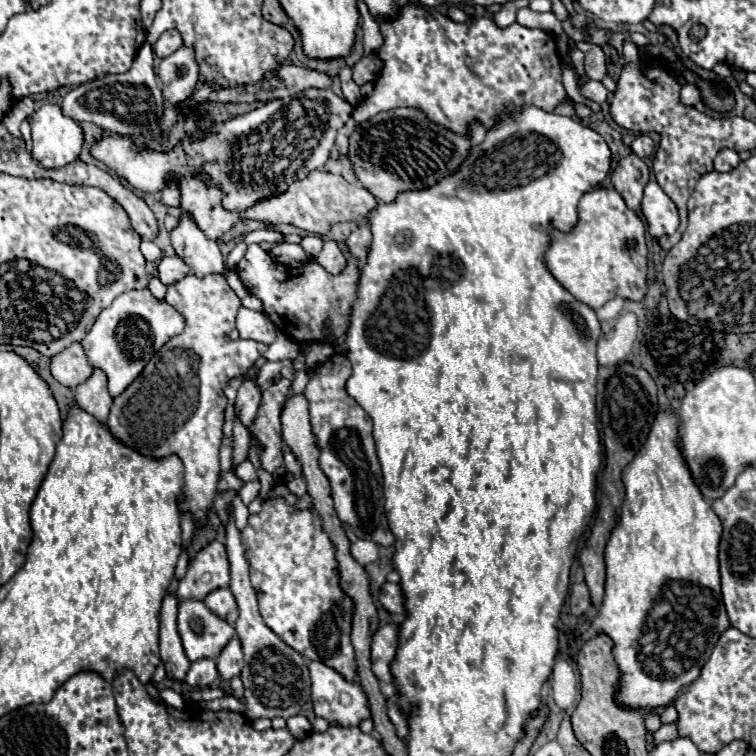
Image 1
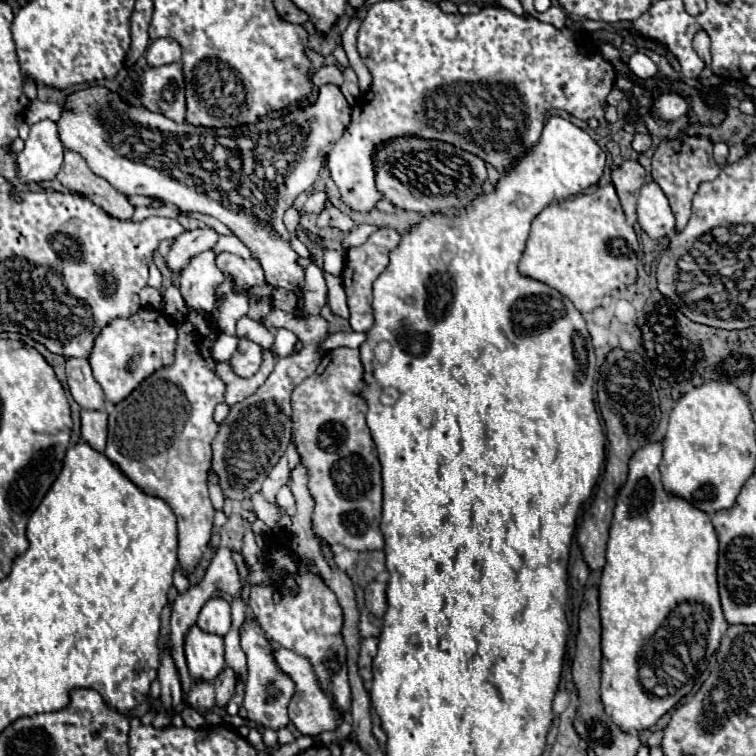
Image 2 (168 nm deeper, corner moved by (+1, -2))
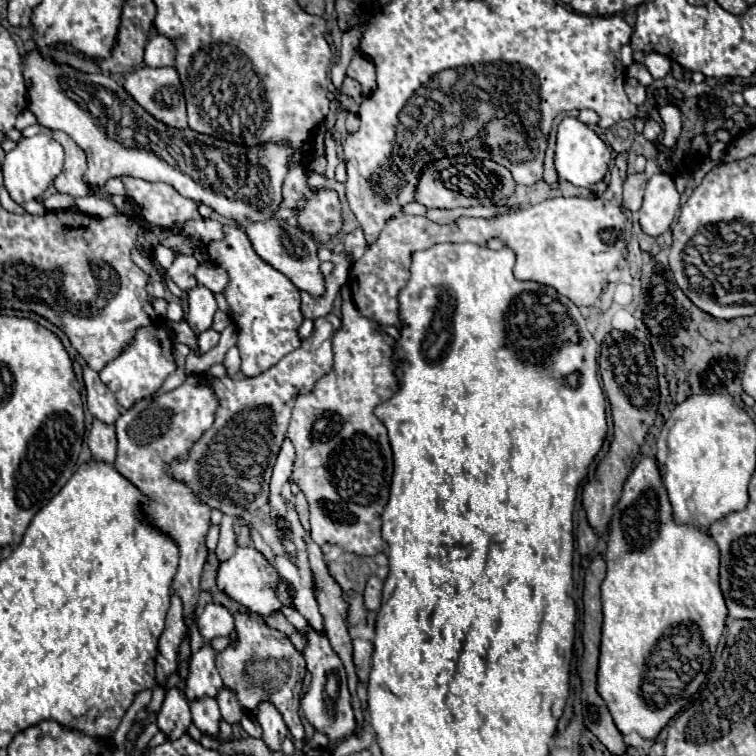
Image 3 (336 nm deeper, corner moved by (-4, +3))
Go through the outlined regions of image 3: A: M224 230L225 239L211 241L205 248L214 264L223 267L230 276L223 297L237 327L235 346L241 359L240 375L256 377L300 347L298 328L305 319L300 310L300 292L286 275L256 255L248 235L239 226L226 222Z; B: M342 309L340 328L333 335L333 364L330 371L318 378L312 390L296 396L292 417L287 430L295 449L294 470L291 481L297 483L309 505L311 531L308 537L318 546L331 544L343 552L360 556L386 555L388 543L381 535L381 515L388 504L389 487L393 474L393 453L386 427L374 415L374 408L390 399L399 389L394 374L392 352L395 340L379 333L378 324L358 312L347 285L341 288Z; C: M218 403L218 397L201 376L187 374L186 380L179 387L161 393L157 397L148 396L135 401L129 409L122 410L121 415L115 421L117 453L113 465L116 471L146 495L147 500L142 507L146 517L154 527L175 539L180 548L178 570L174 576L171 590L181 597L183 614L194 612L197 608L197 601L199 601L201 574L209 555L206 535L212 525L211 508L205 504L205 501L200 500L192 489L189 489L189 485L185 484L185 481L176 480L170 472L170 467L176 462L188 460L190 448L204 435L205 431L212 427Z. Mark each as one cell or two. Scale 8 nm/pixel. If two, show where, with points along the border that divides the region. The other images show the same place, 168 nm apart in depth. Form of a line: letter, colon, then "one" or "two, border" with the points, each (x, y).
A: one
B: one
C: one

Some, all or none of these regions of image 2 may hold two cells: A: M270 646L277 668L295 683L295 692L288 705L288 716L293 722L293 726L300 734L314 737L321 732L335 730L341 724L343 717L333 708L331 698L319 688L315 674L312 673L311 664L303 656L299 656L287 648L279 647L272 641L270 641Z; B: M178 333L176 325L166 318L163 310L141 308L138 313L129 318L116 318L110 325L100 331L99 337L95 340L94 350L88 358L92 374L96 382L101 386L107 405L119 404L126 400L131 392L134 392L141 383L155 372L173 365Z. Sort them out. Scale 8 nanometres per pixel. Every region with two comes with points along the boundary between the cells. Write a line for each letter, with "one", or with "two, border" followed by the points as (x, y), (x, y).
A: one
B: one

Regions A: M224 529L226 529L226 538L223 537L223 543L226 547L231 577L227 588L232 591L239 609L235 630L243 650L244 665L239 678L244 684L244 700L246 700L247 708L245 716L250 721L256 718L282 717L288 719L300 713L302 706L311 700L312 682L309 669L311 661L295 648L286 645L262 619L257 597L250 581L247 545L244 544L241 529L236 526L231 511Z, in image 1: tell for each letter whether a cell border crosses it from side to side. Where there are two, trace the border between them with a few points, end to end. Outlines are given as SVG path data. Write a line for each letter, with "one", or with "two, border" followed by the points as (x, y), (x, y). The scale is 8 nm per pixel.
A: one

